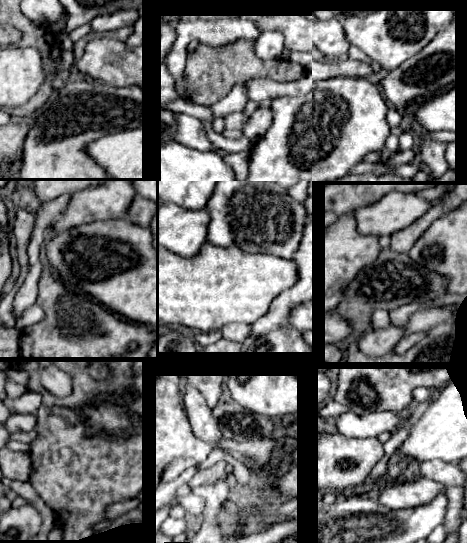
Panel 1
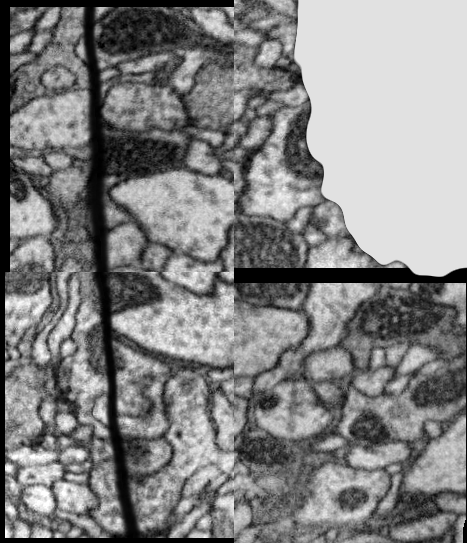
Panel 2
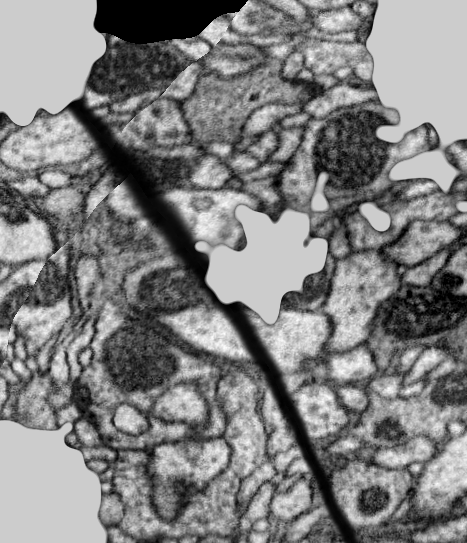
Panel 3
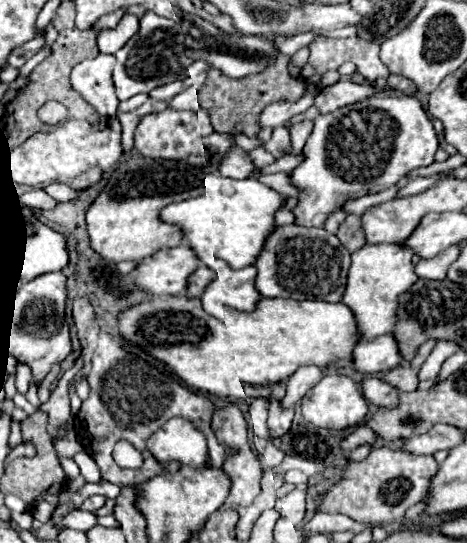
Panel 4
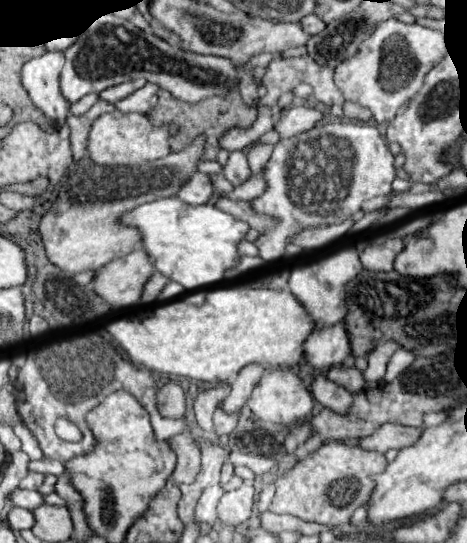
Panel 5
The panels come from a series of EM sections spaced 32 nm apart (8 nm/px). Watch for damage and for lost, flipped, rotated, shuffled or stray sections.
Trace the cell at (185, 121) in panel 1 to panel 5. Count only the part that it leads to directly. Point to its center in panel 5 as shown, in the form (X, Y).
(199, 190)

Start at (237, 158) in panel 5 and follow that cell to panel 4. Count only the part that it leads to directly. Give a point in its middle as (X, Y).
(278, 146)

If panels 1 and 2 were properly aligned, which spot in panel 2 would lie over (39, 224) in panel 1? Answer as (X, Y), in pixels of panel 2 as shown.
(84, 269)

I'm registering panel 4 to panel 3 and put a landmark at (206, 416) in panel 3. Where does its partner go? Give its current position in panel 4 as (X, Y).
(201, 450)

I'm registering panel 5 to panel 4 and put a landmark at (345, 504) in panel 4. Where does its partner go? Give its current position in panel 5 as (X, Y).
(294, 503)

